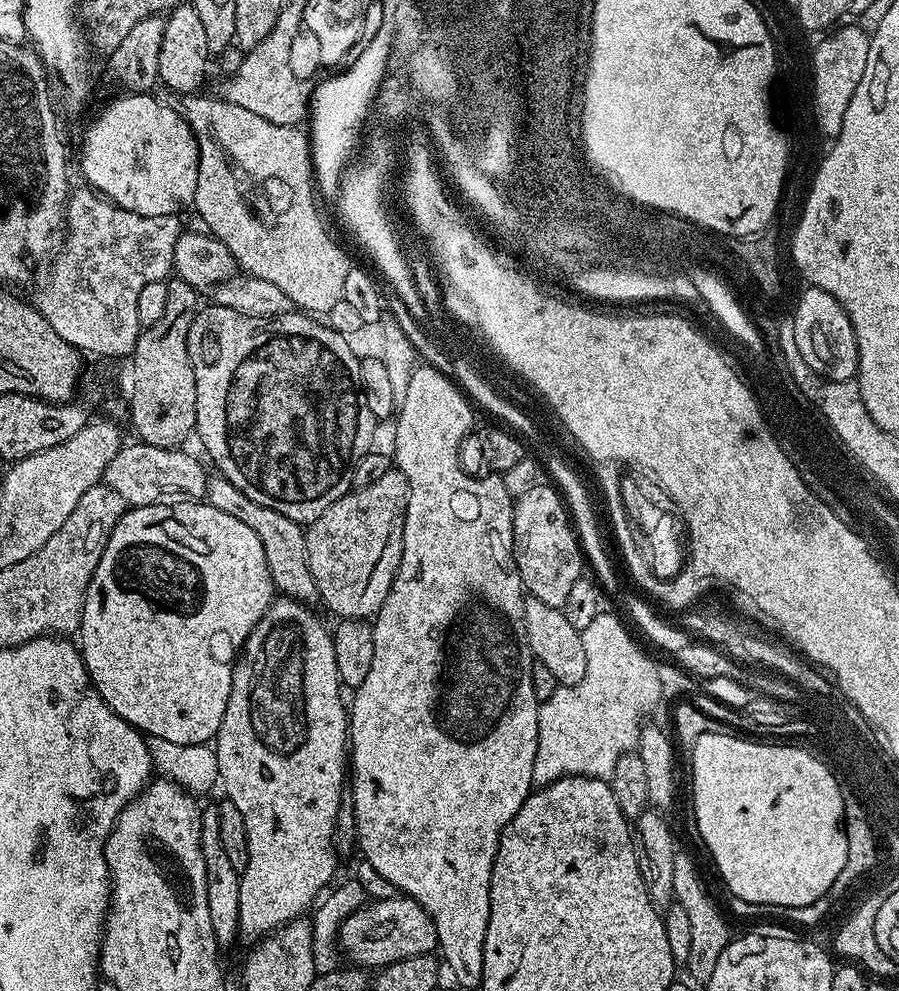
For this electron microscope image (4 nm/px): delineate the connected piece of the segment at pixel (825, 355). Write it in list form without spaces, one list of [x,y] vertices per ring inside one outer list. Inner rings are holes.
[[[805,287],[796,303],[795,313],[791,317],[794,336],[800,336],[797,346],[802,346],[802,355],[806,366],[815,368],[817,374],[825,380],[850,380],[857,375],[858,342],[854,326],[846,310],[826,290]],[[816,348],[816,357],[809,354]]]

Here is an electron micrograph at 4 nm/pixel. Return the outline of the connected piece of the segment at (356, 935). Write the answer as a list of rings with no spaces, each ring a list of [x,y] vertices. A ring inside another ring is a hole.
[[[395,894],[384,900],[373,899],[341,920],[338,933],[338,948],[341,953],[344,951],[352,959],[349,961],[353,965],[365,970],[379,970],[385,964],[393,964],[402,958],[435,953],[438,945],[431,914],[418,902],[411,900],[410,897]]]

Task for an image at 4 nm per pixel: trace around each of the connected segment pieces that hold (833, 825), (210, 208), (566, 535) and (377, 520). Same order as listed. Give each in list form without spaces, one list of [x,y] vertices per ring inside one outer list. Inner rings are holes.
[[[704,733],[690,747],[692,753],[692,804],[700,808],[700,836],[708,840],[708,852],[712,856],[720,856],[716,860],[716,868],[724,879],[724,884],[729,893],[745,899],[776,900],[776,904],[794,904],[809,900],[814,894],[824,892],[828,884],[832,884],[832,876],[840,873],[840,864],[844,864],[844,851],[846,851],[847,835],[844,833],[846,811],[844,812],[844,796],[840,793],[841,782],[838,776],[831,772],[824,772],[815,758],[804,756],[804,752],[794,750],[793,747],[779,747],[775,742],[768,744],[755,744],[752,740],[743,740],[743,735]]]
[[[165,91],[162,96],[164,103],[191,126],[200,151],[194,212],[204,219],[208,227],[205,229],[228,247],[237,265],[248,276],[274,282],[274,286],[283,290],[292,304],[305,313],[327,314],[336,302],[344,299],[350,261],[328,233],[316,209],[318,196],[314,191],[309,133],[300,126],[278,126],[266,118],[258,118],[258,114],[219,95],[200,95]]]
[[[537,482],[532,489],[526,491],[526,494],[522,494],[514,500],[512,505],[512,552],[516,556],[520,580],[524,583],[527,595],[538,602],[546,602],[546,606],[563,609],[574,582],[582,579],[583,572],[580,571],[585,571],[586,561],[561,493],[555,487],[552,486],[552,488],[544,482]]]
[[[389,470],[386,474],[382,474],[382,478],[378,478],[378,482],[370,482],[370,486],[365,488],[353,487],[351,492],[347,492],[342,498],[338,498],[338,502],[334,502],[334,506],[327,508],[314,523],[307,525],[306,528],[306,554],[308,555],[308,565],[310,566],[310,574],[314,574],[314,582],[320,591],[320,598],[323,607],[328,607],[337,618],[344,620],[362,620],[367,621],[369,618],[375,617],[382,605],[386,602],[386,598],[392,589],[392,583],[396,577],[396,571],[400,569],[400,559],[402,558],[402,550],[404,549],[404,519],[406,518],[406,510],[408,509],[408,479],[398,470]]]

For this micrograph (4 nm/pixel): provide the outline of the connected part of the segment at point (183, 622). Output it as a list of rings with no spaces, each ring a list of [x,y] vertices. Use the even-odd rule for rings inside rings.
[[[207,502],[129,507],[114,526],[106,542],[106,550],[86,590],[78,633],[80,657],[84,659],[92,685],[98,690],[100,697],[108,703],[110,710],[143,732],[145,737],[157,736],[166,738],[166,742],[183,744],[207,744],[215,737],[218,729],[222,728],[222,714],[226,714],[226,702],[230,698],[232,666],[236,662],[236,657],[248,641],[254,626],[262,618],[262,614],[266,614],[273,599],[274,585],[270,578],[270,566],[266,566],[266,550],[262,550],[258,534],[254,534],[254,530],[250,530],[246,522],[238,522],[238,518],[226,514],[226,510],[218,510]]]

